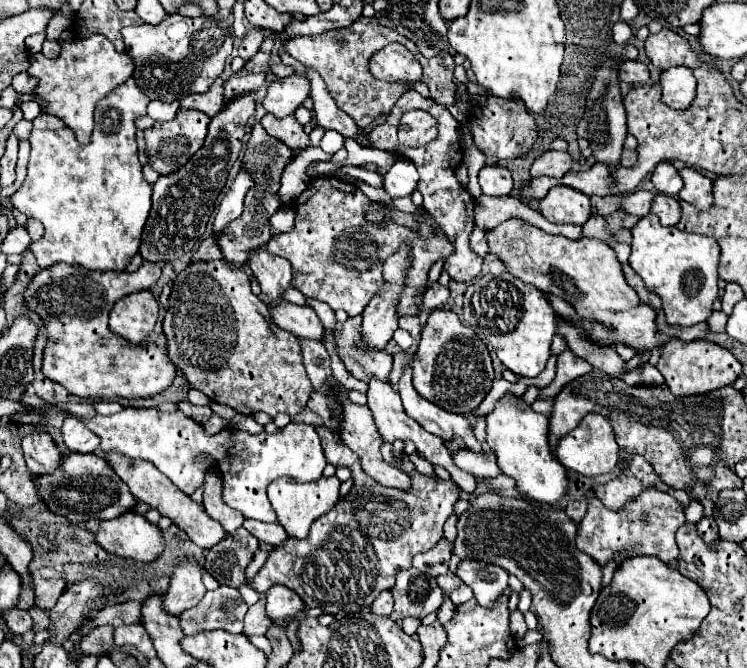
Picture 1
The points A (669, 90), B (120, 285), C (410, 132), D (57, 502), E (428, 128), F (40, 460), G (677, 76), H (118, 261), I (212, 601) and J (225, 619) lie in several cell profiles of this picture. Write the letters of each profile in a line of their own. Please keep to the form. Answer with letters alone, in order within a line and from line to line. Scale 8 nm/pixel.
A G
B
C E
D
F
H
I J

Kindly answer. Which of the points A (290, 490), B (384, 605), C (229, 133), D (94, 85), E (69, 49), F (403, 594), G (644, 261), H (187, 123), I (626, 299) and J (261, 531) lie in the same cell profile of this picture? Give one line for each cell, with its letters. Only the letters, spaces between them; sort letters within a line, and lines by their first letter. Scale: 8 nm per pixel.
A
B
C
D E
F
G
H
I
J

